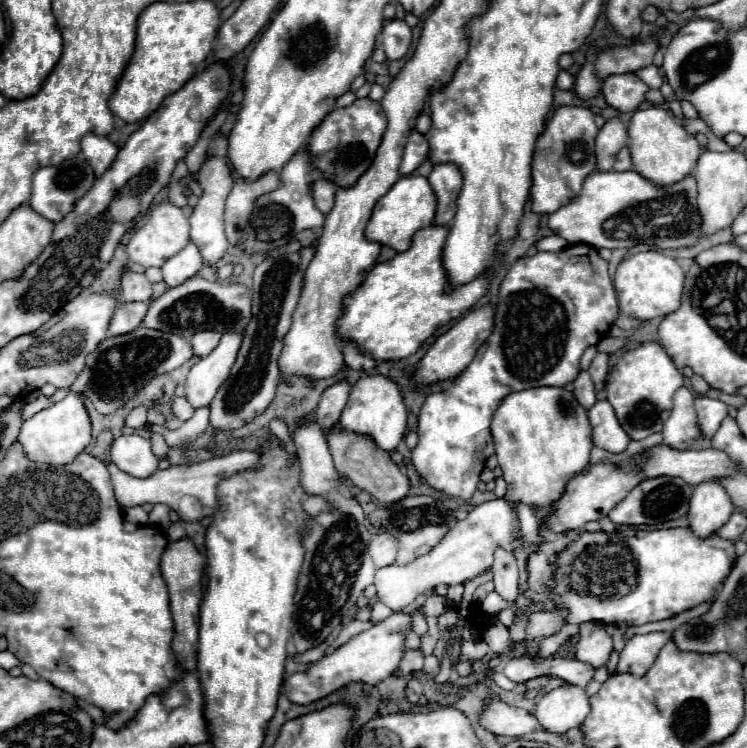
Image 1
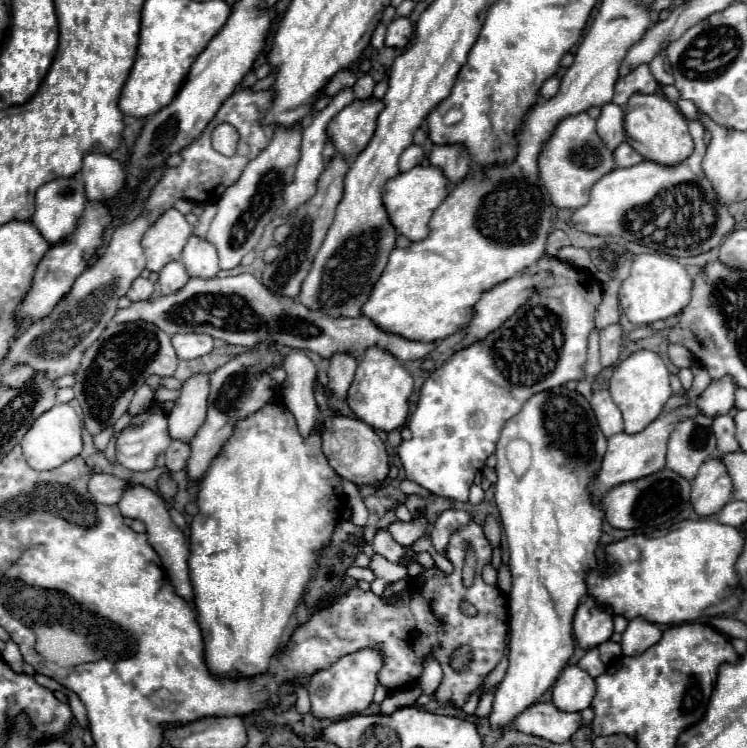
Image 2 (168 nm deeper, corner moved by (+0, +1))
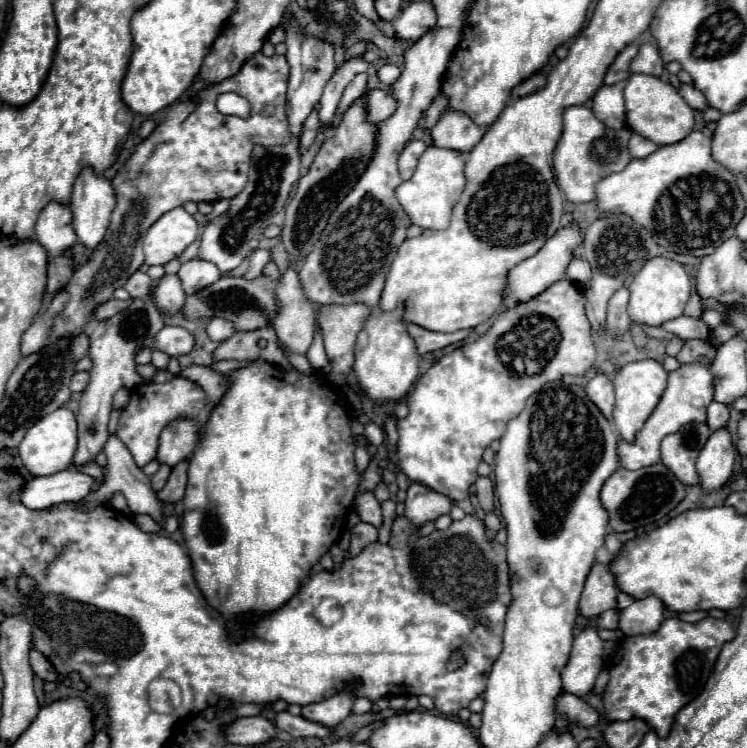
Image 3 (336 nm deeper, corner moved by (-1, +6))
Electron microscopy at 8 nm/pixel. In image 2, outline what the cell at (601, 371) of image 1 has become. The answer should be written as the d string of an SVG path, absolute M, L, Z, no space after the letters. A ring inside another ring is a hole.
M608 325L606 329L600 331L600 361L602 367L610 367L618 361L620 355L620 345L622 345L622 327L616 325Z

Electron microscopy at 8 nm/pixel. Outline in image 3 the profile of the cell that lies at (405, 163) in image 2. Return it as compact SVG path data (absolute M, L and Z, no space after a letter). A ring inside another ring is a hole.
M415 140L415 142L411 142L411 144L407 144L405 148L403 148L403 152L401 152L401 156L399 156L399 162L397 162L397 166L399 166L399 174L401 174L401 178L403 180L409 180L411 176L413 176L413 170L415 170L415 166L417 166L417 160L419 160L419 156L425 152L425 142L421 142L421 140Z

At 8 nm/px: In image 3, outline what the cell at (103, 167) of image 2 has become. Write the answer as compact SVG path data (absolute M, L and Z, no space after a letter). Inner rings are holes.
M83 168L73 184L71 212L73 230L85 248L95 248L103 240L109 216L115 208L115 192L111 182L91 168Z

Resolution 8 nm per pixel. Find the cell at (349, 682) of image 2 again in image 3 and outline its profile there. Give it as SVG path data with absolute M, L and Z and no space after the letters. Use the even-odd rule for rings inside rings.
M345 690L323 702L313 702L303 706L301 716L321 726L335 728L339 722L343 722L351 714L351 706L353 706L353 696L349 694L349 690Z

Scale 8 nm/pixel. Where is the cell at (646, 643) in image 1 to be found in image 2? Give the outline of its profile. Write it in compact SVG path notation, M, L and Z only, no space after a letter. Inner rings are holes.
M632 619L622 633L622 653L626 657L630 655L642 655L646 647L652 647L662 637L662 631L644 619Z

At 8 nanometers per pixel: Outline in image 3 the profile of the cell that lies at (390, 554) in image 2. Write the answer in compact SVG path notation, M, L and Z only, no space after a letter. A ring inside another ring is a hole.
M361 492L355 496L353 500L353 510L359 514L359 518L363 522L369 522L373 526L381 526L383 518L381 518L381 508L379 508L379 502L375 500L373 492Z

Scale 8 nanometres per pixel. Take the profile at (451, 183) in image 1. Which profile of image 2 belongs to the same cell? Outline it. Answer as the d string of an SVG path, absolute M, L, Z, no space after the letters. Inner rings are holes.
M434 145L430 153L430 165L442 169L452 187L462 183L470 173L468 153L460 145Z

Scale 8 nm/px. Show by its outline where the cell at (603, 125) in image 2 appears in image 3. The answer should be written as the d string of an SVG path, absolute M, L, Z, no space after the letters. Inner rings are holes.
M619 84L615 86L601 86L593 96L593 114L613 130L625 126L625 104L623 104L623 90Z

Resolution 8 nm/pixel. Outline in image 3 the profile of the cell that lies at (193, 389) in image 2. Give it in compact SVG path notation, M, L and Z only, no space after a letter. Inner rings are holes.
M177 420L169 424L159 438L157 462L167 466L177 466L181 460L189 458L197 446L201 424L195 420Z

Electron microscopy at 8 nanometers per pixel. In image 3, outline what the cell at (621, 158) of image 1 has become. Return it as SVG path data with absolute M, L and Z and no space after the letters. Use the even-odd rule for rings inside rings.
M633 134L631 140L629 140L629 152L633 158L647 158L649 154L653 154L659 146L639 134Z

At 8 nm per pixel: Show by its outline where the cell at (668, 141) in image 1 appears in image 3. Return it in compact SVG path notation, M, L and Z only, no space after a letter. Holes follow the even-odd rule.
M631 74L623 88L623 96L627 108L627 126L659 146L683 140L695 126L695 110L681 98L677 88L673 88L669 82L663 82L661 78Z

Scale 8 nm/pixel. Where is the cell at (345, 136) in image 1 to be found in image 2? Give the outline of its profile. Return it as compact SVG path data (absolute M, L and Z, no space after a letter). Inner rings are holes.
M368 97L364 101L356 99L348 107L344 107L328 125L328 139L334 143L336 153L350 161L370 143L376 119L382 111L384 103L380 99Z

